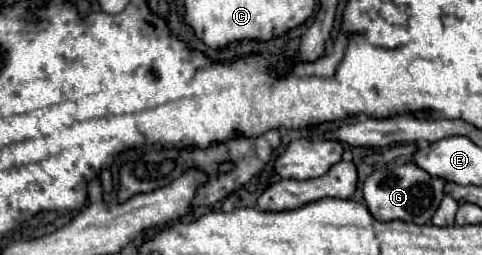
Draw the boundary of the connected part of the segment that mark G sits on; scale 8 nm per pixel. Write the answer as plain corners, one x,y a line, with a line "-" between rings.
412,162
388,164
366,178
364,200
368,204
370,214
380,222
404,220
412,224
430,224
430,218
434,216
436,208
444,198
444,184
446,180
428,176
428,172
424,172
422,168
416,168
416,164

